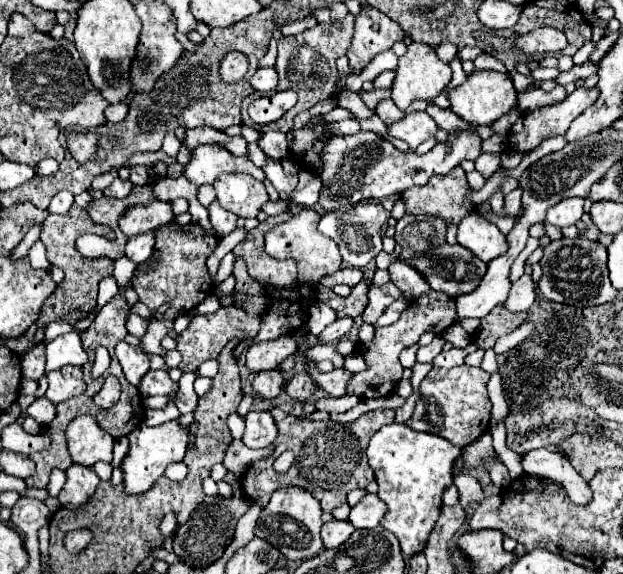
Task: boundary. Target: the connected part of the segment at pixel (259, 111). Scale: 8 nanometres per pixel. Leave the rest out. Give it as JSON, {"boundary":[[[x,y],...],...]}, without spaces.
{"boundary":[[[290,90],[266,94],[262,98],[256,98],[250,104],[248,114],[256,124],[270,124],[270,122],[276,122],[278,118],[282,118],[292,108],[292,102],[296,102],[296,100],[298,100],[296,92],[290,92]]]}

